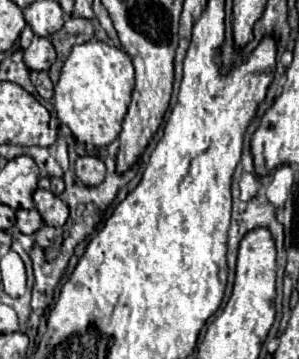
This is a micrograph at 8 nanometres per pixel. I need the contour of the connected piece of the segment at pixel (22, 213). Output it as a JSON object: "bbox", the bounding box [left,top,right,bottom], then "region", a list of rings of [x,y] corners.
{"bbox":[16,208,42,234],"region":[[[36,208],[32,210],[18,210],[16,212],[16,226],[22,234],[34,234],[42,226],[42,216]]]}

